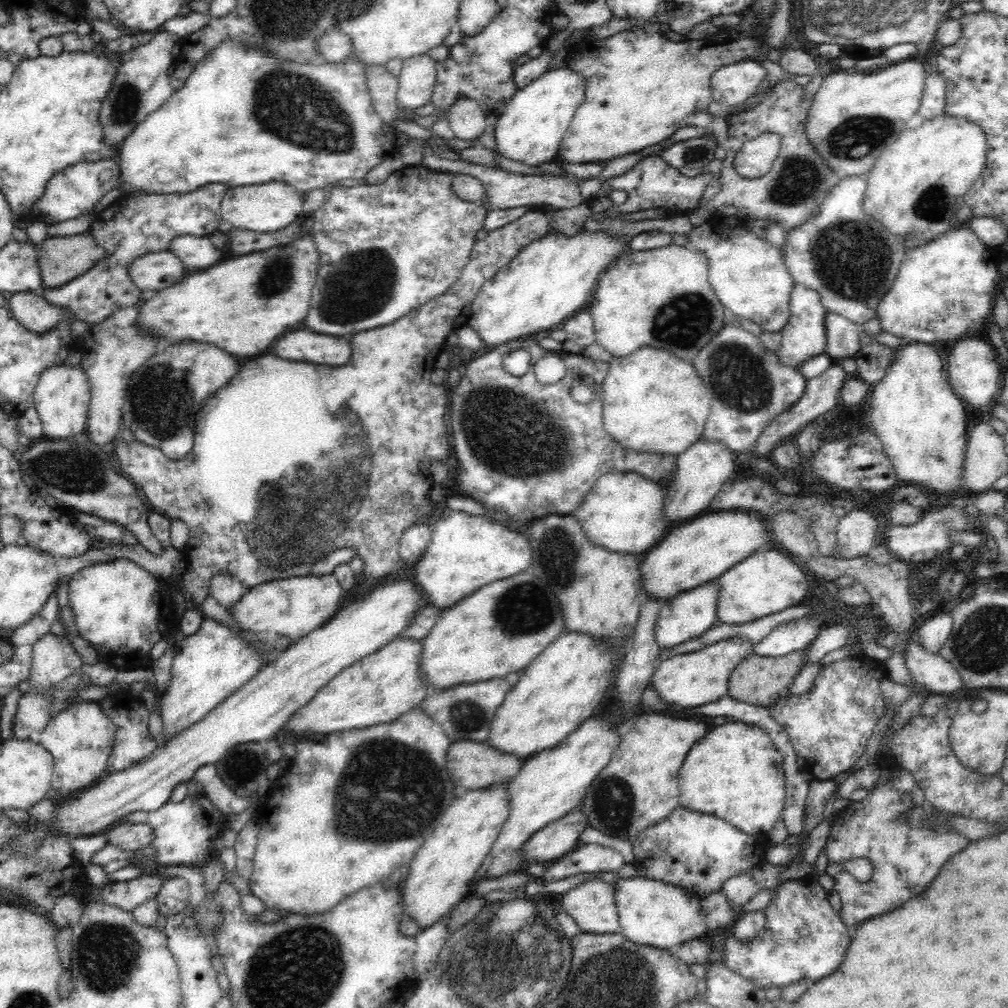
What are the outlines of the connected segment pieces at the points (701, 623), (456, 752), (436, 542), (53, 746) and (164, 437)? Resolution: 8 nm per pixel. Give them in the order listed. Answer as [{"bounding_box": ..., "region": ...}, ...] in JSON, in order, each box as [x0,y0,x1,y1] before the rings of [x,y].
[{"bounding_box":[654,579,718,651],"region":[[[716,579],[692,590],[679,592],[676,596],[661,603],[656,626],[654,626],[654,637],[656,637],[660,651],[696,638],[712,628],[712,625],[717,624],[718,587]]]},{"bounding_box":[446,740,523,792],"region":[[[473,740],[451,741],[446,753],[446,764],[455,787],[462,792],[469,789],[485,789],[492,785],[508,784],[523,765],[523,760],[514,754],[505,753],[497,748],[490,747],[488,742],[478,742]]]},{"bounding_box":[413,508,533,612],"region":[[[446,508],[446,510],[440,509],[431,522],[431,542],[418,563],[413,564],[416,567],[414,568],[416,570],[414,580],[416,580],[415,585],[422,592],[425,600],[429,600],[430,606],[432,604],[432,607],[438,612],[454,606],[459,600],[476,592],[486,584],[530,571],[533,551],[531,550],[529,538],[520,532],[511,530],[498,521],[496,522],[494,519],[490,519],[490,517],[470,515],[466,512]]]},{"bounding_box":[39,701,115,797],"region":[[[77,701],[58,712],[43,728],[39,741],[55,762],[52,788],[66,797],[94,784],[105,772],[115,732],[115,724],[105,715],[100,702]]]},{"bounding_box":[121,340,238,460],"region":[[[186,340],[164,345],[132,373],[121,408],[122,427],[129,428],[134,433],[134,439],[159,448],[170,460],[184,458],[193,448],[197,412],[211,395],[238,372],[238,368],[238,362],[230,354],[208,343]]]}]

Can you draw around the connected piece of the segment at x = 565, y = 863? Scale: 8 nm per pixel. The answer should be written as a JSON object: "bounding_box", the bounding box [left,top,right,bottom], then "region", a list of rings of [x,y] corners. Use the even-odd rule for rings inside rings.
{"bounding_box":[542,843,625,880],"region":[[[580,843],[557,859],[542,876],[542,880],[562,880],[582,872],[618,872],[625,863],[622,854],[597,843]]]}

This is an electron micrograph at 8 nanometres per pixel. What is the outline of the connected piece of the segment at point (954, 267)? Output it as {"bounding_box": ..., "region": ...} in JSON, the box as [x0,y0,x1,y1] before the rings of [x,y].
{"bounding_box":[876,224,1004,344],"region":[[[958,224],[929,243],[907,250],[892,288],[882,296],[876,307],[881,328],[901,339],[915,343],[932,344],[936,340],[954,340],[968,334],[982,332],[990,322],[993,303],[998,296],[996,278],[998,265],[1004,256],[1002,250],[984,244],[972,229]]]}

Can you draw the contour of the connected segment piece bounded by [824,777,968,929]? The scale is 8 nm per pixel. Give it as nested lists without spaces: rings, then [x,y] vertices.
[[[891,777],[885,784],[869,790],[861,801],[851,801],[844,812],[836,818],[834,828],[827,838],[826,854],[829,862],[844,864],[853,858],[867,858],[873,868],[871,878],[860,882],[847,871],[835,876],[833,890],[841,898],[839,916],[844,924],[854,928],[866,919],[893,911],[926,890],[926,886],[936,878],[944,862],[968,846],[968,838],[933,825],[928,828],[912,828],[904,817],[916,805],[910,793],[892,789]]]

